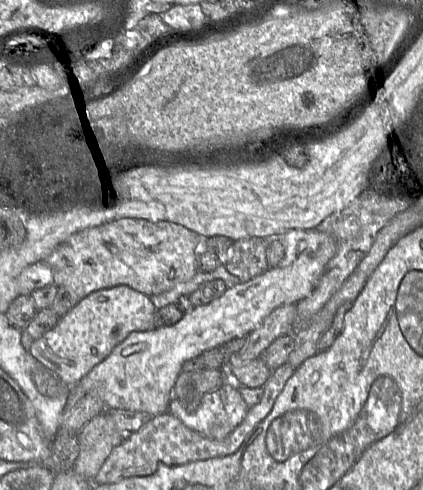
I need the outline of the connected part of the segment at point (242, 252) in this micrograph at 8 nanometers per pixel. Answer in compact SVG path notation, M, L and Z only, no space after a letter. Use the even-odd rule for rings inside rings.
M265 238L234 241L232 256L225 267L241 282L248 281L269 269L267 249L268 240Z

